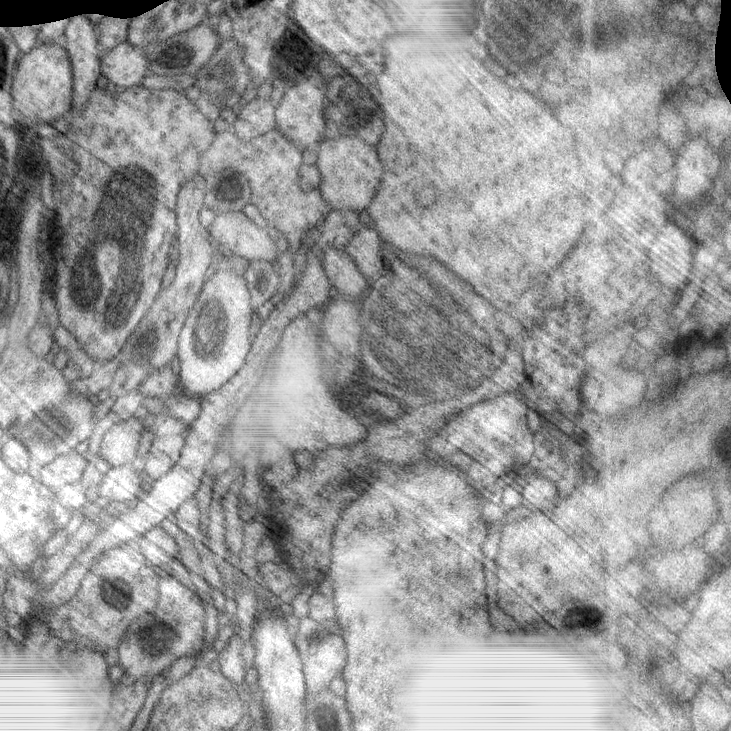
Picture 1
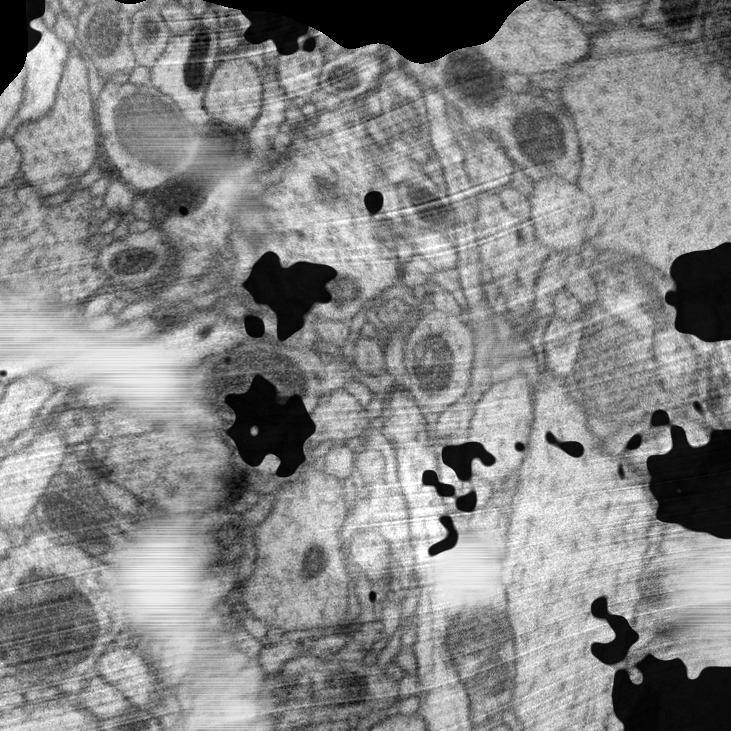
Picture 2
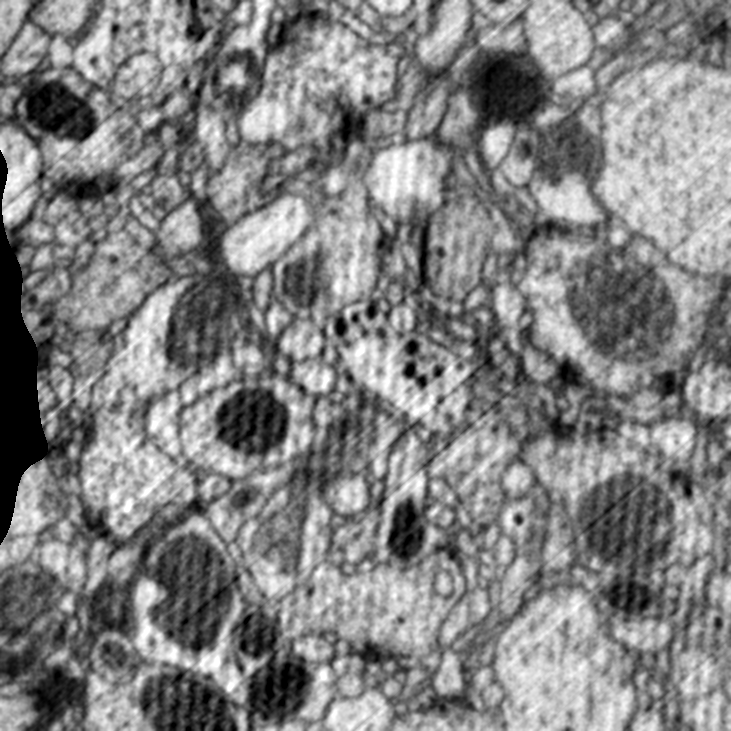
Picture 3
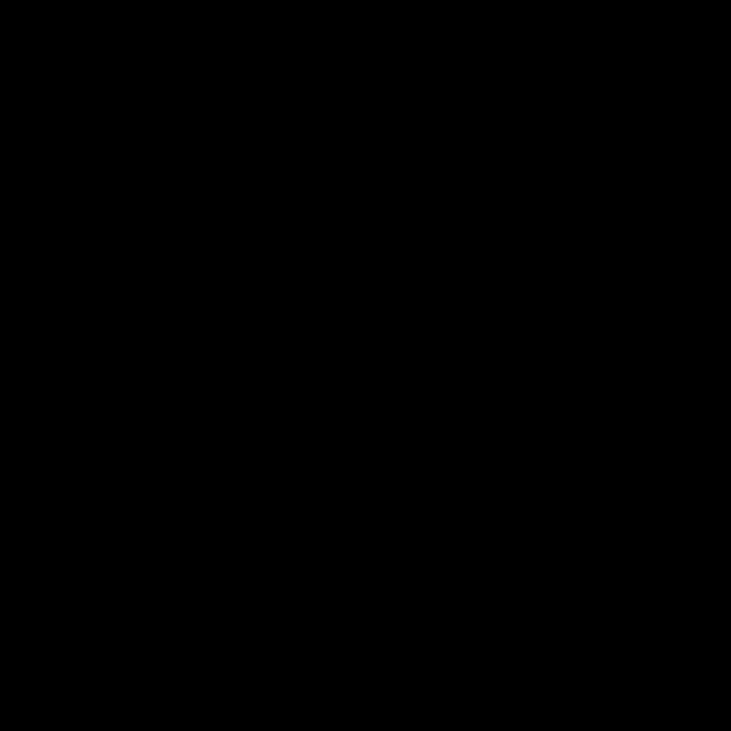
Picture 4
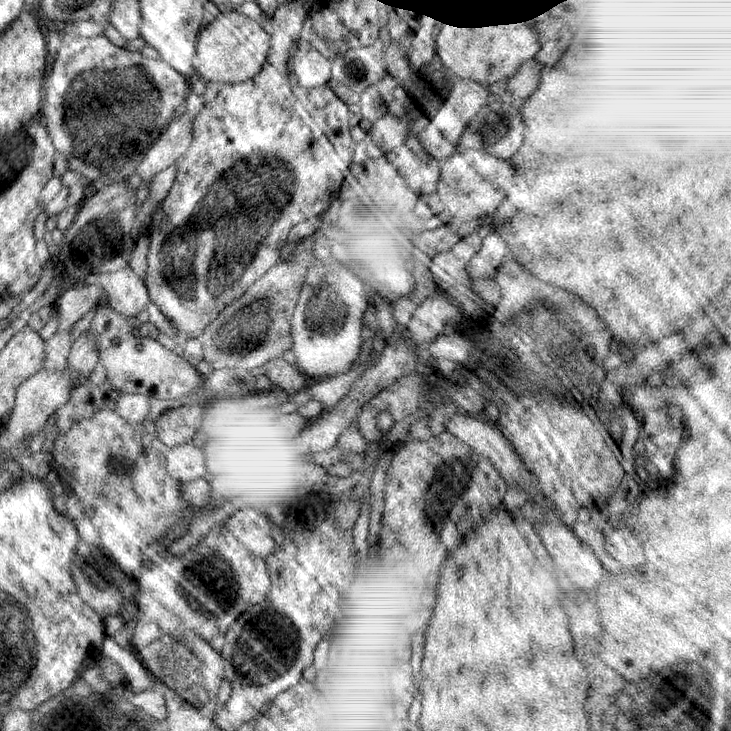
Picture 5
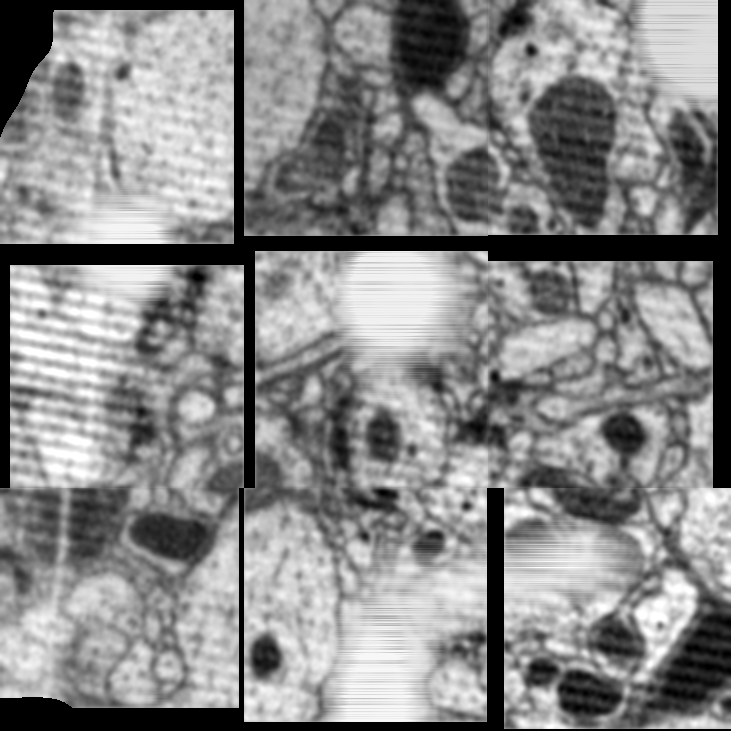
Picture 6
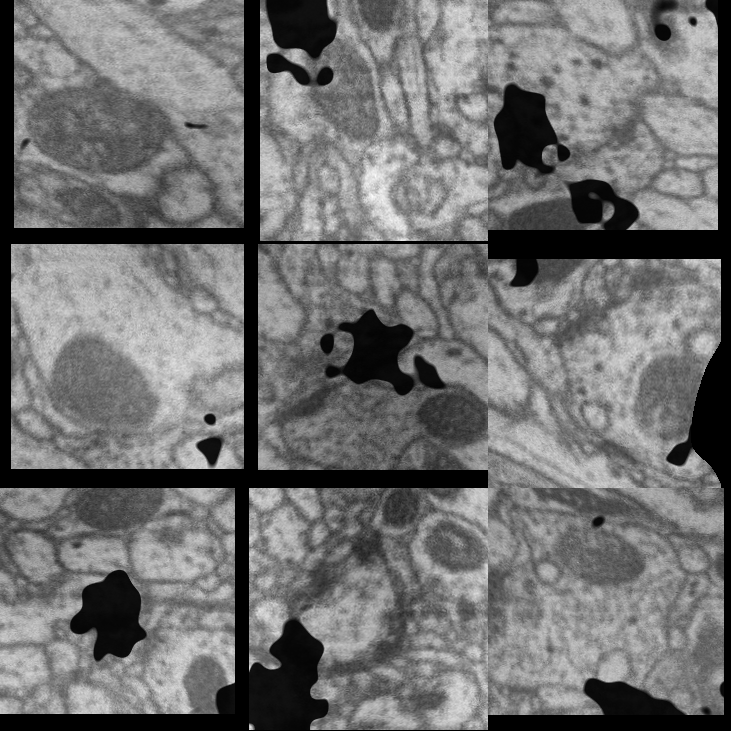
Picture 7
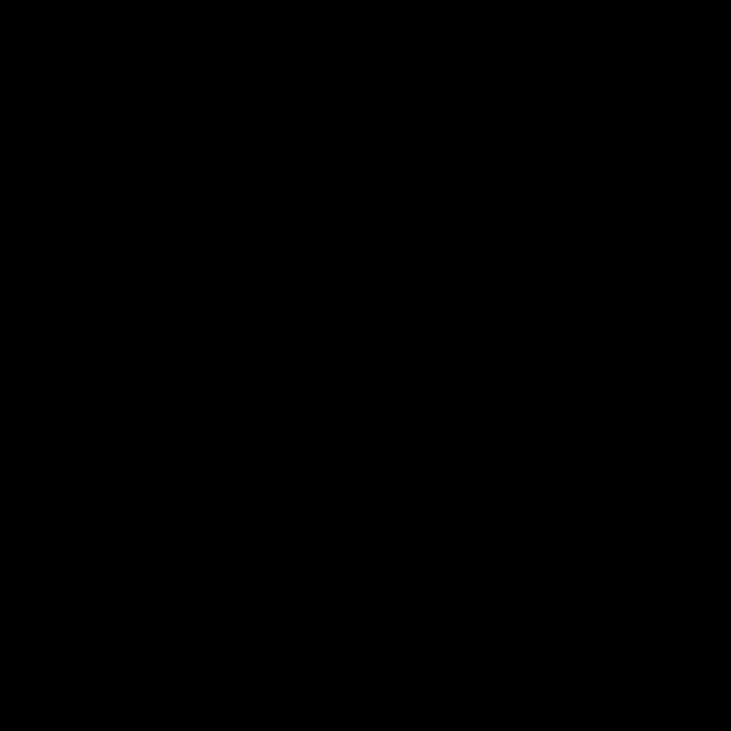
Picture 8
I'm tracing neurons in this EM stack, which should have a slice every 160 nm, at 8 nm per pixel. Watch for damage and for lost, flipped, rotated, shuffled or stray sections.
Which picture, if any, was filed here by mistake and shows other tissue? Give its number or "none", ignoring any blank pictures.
7

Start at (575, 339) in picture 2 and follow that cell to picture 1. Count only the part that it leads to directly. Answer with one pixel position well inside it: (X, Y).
(342, 324)

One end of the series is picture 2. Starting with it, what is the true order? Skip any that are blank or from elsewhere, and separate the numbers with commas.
2, 1, 5, 6, 3

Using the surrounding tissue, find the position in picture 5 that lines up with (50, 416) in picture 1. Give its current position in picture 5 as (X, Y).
(149, 377)

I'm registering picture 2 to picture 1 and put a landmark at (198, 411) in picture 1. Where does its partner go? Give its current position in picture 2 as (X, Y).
(412, 411)

